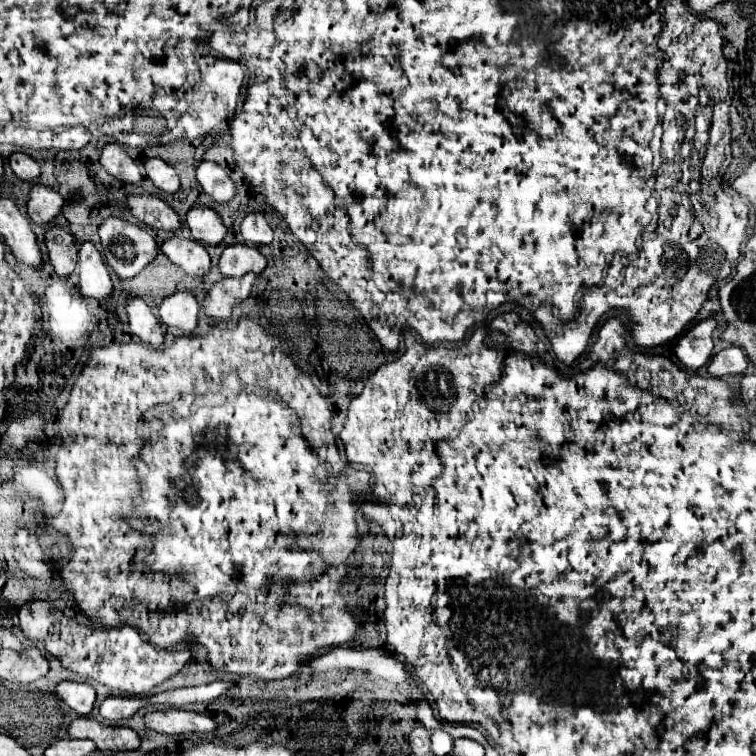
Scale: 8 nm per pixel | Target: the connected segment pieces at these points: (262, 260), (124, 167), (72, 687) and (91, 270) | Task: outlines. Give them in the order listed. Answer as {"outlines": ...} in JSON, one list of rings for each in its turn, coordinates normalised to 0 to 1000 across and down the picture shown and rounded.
{"outlines":[[[[315,321],[296,329],[288,353],[296,366],[323,366],[325,361],[344,364],[352,356],[352,340],[339,327]]],[[[146,189],[138,194],[132,216],[151,237],[156,237],[167,245],[183,245],[188,239],[183,216],[153,189]]],[[[82,901],[74,909],[77,922],[101,943],[106,946],[119,946],[119,940],[124,938],[124,927],[127,927],[127,914],[122,906],[116,903],[95,903],[95,901]]],[[[111,321],[103,335],[106,388],[122,396],[146,396],[151,388],[143,353],[122,321]]]]}

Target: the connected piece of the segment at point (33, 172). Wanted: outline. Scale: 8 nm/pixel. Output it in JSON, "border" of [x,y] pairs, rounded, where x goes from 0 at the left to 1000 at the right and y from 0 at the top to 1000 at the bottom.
{"border":[[[16,202],[13,205],[13,221],[21,229],[21,234],[29,237],[29,239],[42,242],[42,239],[48,239],[53,234],[50,216],[42,208],[37,208],[34,202]]]}

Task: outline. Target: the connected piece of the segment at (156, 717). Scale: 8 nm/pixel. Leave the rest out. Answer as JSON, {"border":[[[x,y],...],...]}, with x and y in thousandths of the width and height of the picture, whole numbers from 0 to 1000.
{"border":[[[243,938],[201,940],[190,948],[190,954],[201,967],[220,970],[220,972],[238,972],[254,967],[280,970],[288,962],[288,956],[280,948],[259,940],[243,940]]]}

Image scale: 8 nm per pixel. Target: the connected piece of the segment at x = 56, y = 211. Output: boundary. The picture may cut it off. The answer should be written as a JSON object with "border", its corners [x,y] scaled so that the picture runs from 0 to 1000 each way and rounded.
{"border":[[[45,245],[40,253],[40,266],[37,266],[37,284],[45,295],[58,298],[58,295],[71,295],[74,287],[79,284],[85,271],[85,263],[79,255],[58,247],[58,245]]]}

